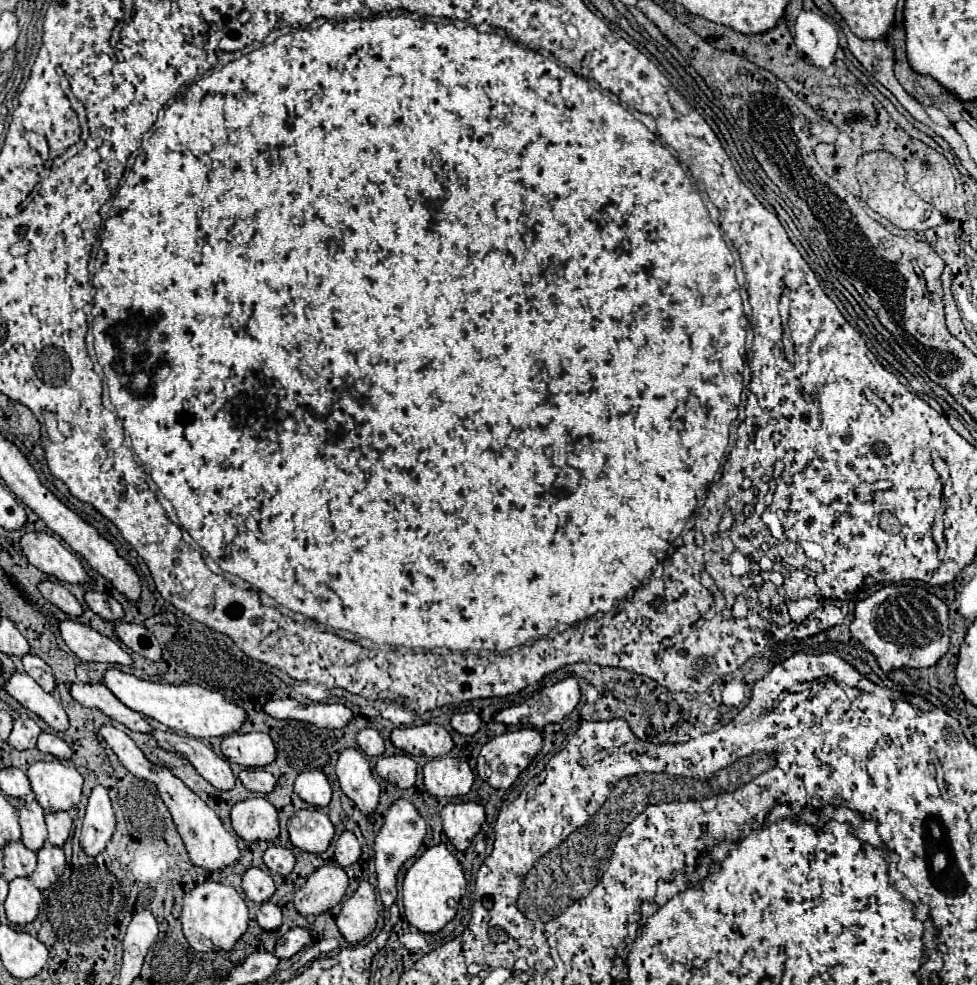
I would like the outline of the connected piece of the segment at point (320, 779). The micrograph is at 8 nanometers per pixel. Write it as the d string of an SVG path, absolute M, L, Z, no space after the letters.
M304 771L294 781L294 793L310 805L326 807L332 797L330 783L322 771Z

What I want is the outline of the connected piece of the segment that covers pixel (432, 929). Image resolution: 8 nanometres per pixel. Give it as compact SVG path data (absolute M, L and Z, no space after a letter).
M444 843L434 845L414 861L414 865L408 869L404 877L402 901L406 919L422 933L436 933L454 919L458 911L458 901L464 895L464 891L466 891L466 879L460 861Z

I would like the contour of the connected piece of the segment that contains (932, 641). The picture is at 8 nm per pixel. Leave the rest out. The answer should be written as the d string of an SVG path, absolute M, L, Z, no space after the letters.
M886 585L856 603L852 635L876 657L884 671L902 667L932 667L948 651L948 607L918 585Z

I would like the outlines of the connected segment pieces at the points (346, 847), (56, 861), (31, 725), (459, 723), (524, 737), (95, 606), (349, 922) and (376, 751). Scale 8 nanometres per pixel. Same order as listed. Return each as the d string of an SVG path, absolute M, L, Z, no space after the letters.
M344 831L340 835L340 839L336 841L336 851L334 851L334 857L338 861L340 867L348 867L352 863L356 863L360 859L360 843L356 839L354 833L350 831Z
M44 843L44 847L38 851L38 867L32 873L30 881L40 889L48 889L52 883L56 883L56 879L64 873L64 865L66 865L66 857L62 847L52 847L52 843Z
M20 717L14 721L14 729L8 737L8 743L12 747L16 747L18 751L24 751L24 749L32 749L36 747L36 739L38 735L42 733L42 729L38 727L38 723L30 717Z
M474 711L454 713L452 715L452 727L460 735L474 735L480 729L480 717Z
M522 727L516 731L504 733L500 737L494 737L482 747L478 755L476 771L494 789L508 789L516 781L516 777L530 765L530 761L536 757L540 749L542 749L542 735L532 727Z
M86 591L84 595L88 607L98 613L106 621L118 621L124 617L122 605L110 595L110 593L98 593L98 591Z
M364 879L360 881L356 893L344 903L336 923L342 933L342 937L348 943L358 943L364 937L368 937L378 919L378 903L376 903L376 891L374 887Z
M362 729L358 735L356 735L356 741L360 745L360 749L366 753L366 755L372 755L372 757L378 757L384 753L384 741L380 737L380 733L376 729Z

